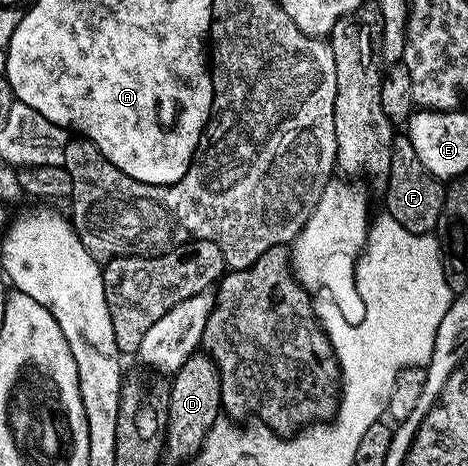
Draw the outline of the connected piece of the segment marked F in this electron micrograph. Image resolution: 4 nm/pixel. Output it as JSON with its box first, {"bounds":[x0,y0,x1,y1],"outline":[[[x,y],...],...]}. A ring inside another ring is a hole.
{"bounds":[384,133,445,236],"outline":[[[400,133],[393,138],[387,183],[388,188],[384,191],[387,214],[392,215],[394,221],[398,221],[398,225],[410,229],[410,233],[416,236],[435,232],[438,217],[442,217],[444,208],[445,184],[432,175],[430,169],[426,169],[426,165],[422,165],[414,145],[410,145],[407,134]]]}

